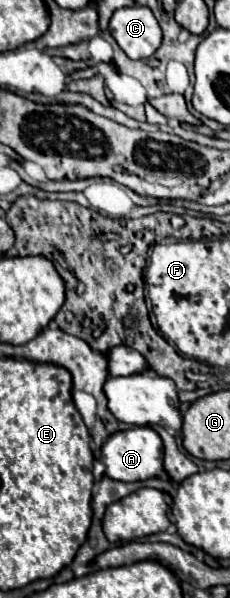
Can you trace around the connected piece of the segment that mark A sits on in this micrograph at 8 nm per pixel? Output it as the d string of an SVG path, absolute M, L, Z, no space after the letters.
M132 427L112 433L102 445L102 463L106 465L106 475L116 481L144 481L156 477L162 469L162 439L152 427Z

